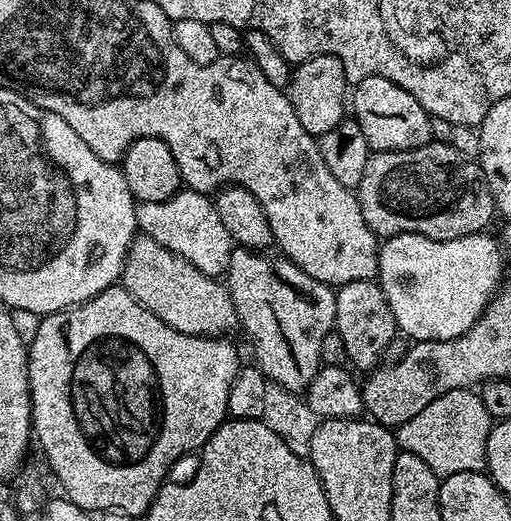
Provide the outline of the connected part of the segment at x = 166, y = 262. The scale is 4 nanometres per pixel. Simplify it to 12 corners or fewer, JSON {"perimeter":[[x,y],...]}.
{"perimeter":[[133,238],[118,282],[183,334],[237,329],[227,285]]}

